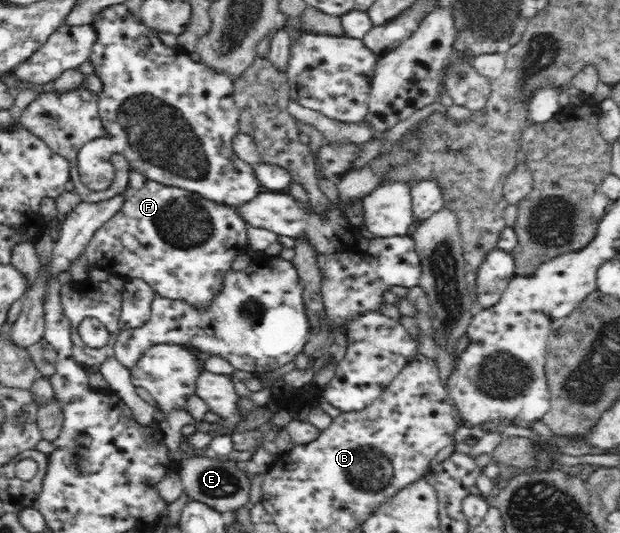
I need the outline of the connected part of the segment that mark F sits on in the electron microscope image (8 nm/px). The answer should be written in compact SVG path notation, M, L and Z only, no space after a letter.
M133 169L129 173L128 187L123 195L125 202L122 208L95 231L83 256L69 270L72 279L77 282L85 280L91 271L87 268L94 266L93 269L103 269L124 279L142 279L154 289L157 296L188 303L203 313L215 301L216 294L224 285L225 274L231 270L236 257L250 252L248 223L231 206L210 202L197 193L179 187L156 183Z

